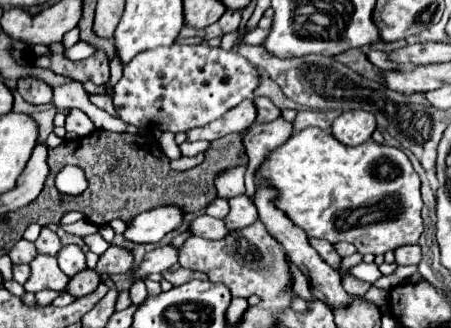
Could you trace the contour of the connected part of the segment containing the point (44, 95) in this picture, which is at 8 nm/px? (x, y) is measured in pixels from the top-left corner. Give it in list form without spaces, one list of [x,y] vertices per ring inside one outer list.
[[[21,79],[17,81],[17,91],[27,103],[33,105],[41,105],[41,103],[45,105],[53,101],[53,89],[41,79]]]

